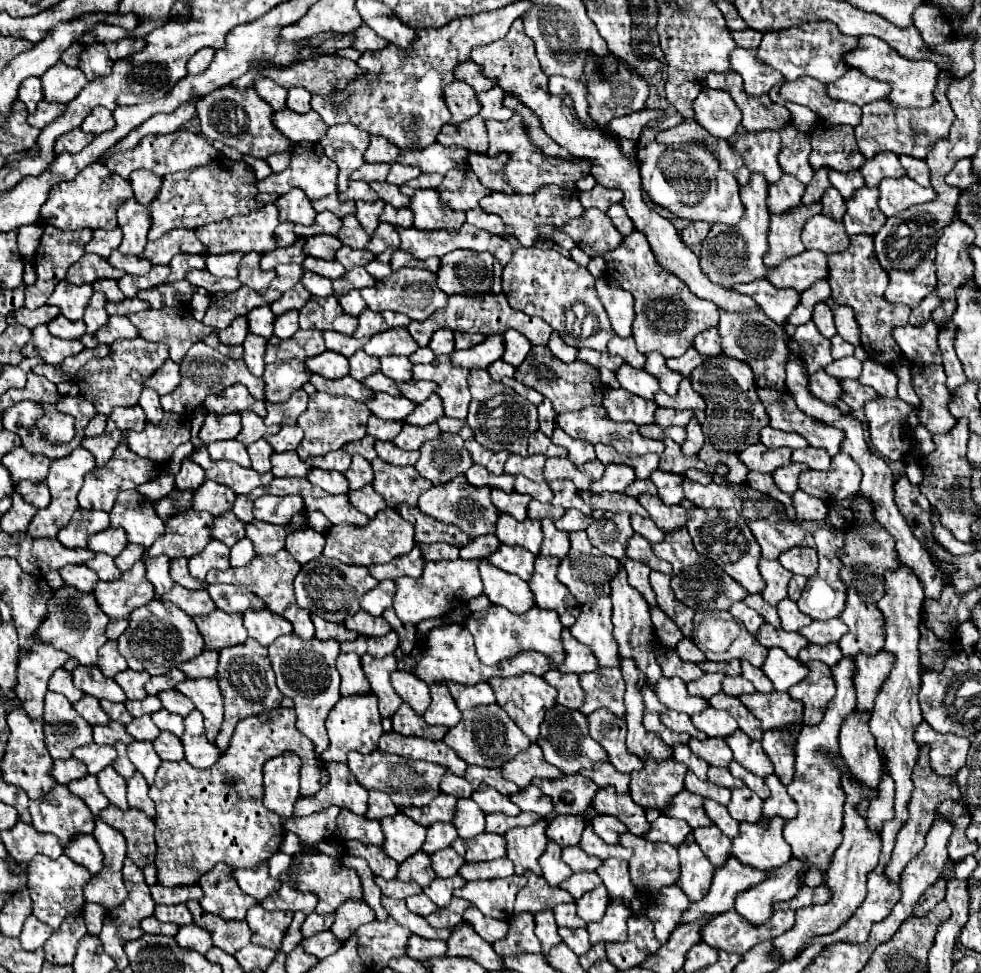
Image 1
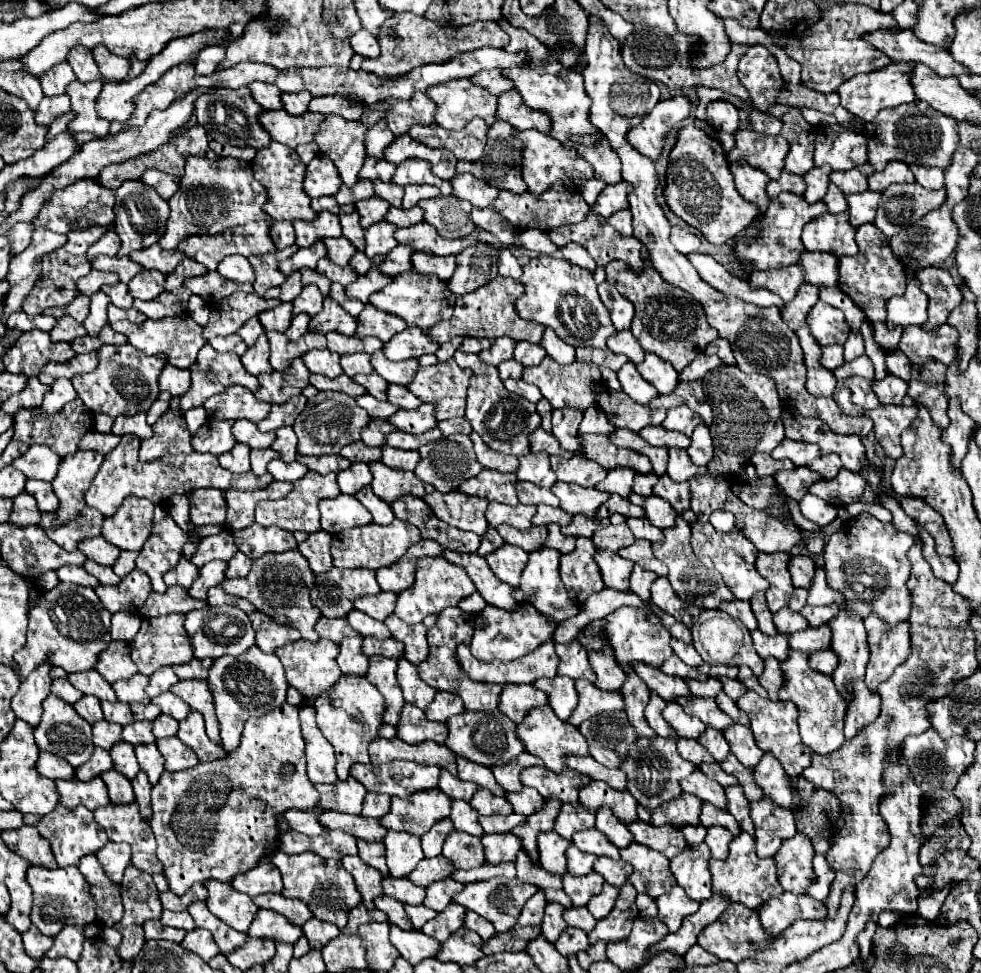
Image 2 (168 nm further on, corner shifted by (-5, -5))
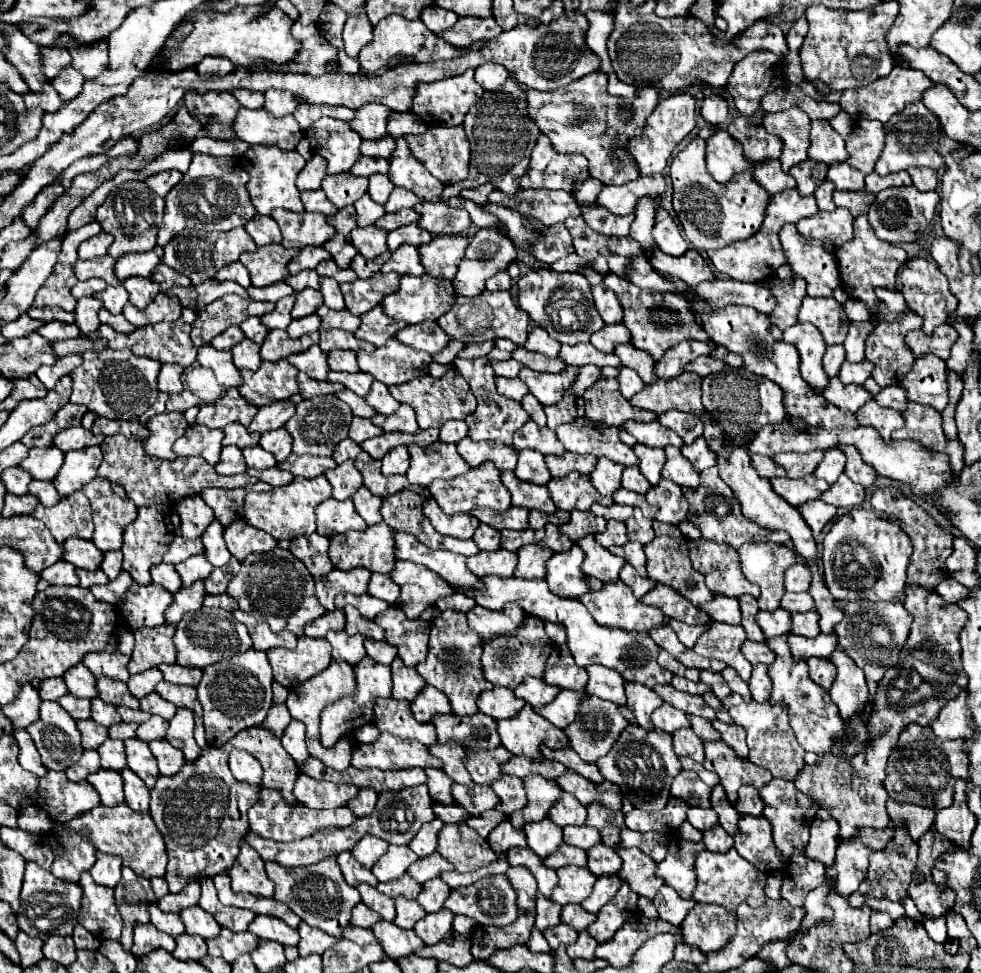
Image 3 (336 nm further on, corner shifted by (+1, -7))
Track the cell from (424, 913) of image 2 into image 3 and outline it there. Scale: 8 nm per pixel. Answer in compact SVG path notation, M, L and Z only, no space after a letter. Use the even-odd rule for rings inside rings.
M395 897L395 925L401 929L413 929L413 925L423 919L427 913L425 909L415 901L415 899L405 899L405 897Z

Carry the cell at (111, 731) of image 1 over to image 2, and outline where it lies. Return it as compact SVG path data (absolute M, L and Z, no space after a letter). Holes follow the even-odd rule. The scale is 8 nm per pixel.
M109 721L95 723L95 725L93 725L93 743L95 743L97 747L111 749L115 743L123 741L121 731L123 731L123 727L117 725L117 723L109 723Z

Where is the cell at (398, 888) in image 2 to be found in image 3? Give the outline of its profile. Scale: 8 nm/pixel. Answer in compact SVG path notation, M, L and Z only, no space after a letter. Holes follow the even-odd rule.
M407 873L401 875L399 879L391 879L387 883L379 883L377 889L381 893L385 893L387 897L397 897L397 895L403 895L407 899L415 899L421 891L421 883L417 883L415 879L411 879Z

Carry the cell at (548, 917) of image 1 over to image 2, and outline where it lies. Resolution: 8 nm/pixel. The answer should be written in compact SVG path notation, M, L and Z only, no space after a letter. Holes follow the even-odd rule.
M549 903L545 907L545 917L543 917L543 937L551 943L557 941L557 937L565 931L567 923L563 919L563 907L559 903Z

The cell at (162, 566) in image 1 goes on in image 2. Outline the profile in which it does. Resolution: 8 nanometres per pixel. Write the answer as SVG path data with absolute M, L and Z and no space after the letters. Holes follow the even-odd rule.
M157 505L153 517L153 533L137 557L137 569L149 575L153 591L167 591L163 575L177 565L181 559L181 549L187 541L189 533L171 519L165 507Z

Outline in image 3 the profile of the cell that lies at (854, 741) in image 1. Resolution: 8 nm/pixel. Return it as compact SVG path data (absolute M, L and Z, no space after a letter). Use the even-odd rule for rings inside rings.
M835 649L829 661L837 667L837 679L829 691L833 703L839 707L841 717L847 721L853 713L869 703L869 689L863 671L841 649Z

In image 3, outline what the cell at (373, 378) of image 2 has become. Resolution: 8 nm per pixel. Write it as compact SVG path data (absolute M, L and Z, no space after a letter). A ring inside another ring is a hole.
M331 371L327 375L327 381L331 383L341 383L345 385L349 391L357 393L359 397L365 397L367 395L367 389L371 389L371 383L373 383L373 377L367 377L367 373L337 373L337 371Z

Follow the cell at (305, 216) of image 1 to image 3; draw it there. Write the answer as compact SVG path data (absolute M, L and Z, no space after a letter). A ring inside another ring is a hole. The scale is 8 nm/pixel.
M253 145L247 149L247 153L243 155L243 167L249 173L249 183L247 189L251 193L251 201L257 209L257 213L261 215L269 215L271 209L287 209L287 211L295 211L301 213L303 211L303 203L299 199L299 189L295 187L295 179L297 173L303 169L305 159L293 149L293 151L283 151L279 147L267 147L267 145Z

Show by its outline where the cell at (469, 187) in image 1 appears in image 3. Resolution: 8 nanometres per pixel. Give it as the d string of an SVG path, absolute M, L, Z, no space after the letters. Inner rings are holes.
M485 183L485 185L481 185L481 187L475 187L475 189L463 189L461 191L461 197L463 199L471 199L473 203L479 203L479 205L485 205L485 203L489 203L489 193L493 191L495 187L491 185L491 183Z

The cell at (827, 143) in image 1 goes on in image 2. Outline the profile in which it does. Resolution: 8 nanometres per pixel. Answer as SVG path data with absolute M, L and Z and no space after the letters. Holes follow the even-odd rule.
M829 125L823 127L815 139L815 165L831 165L835 171L849 171L865 161L867 143L863 133Z

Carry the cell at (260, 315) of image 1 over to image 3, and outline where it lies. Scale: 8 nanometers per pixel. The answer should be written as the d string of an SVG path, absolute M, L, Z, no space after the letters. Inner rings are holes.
M289 295L289 297L283 297L277 301L275 309L267 315L263 315L263 325L267 325L269 329L287 329L287 325L293 321L291 317L291 309L293 309L293 303L295 303L295 295Z

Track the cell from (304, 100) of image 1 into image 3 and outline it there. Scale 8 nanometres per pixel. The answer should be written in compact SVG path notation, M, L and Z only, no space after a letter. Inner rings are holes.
M269 89L269 91L265 91L264 108L274 117L281 118L293 114L297 105L295 105L295 99L291 93L283 93L279 89Z

